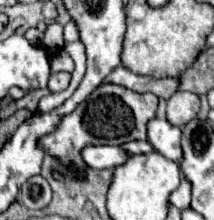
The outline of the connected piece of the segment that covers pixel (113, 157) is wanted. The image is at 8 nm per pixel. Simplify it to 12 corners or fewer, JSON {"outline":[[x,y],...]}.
{"outline":[[84,146],[90,168],[116,168],[128,160],[120,146]]}

